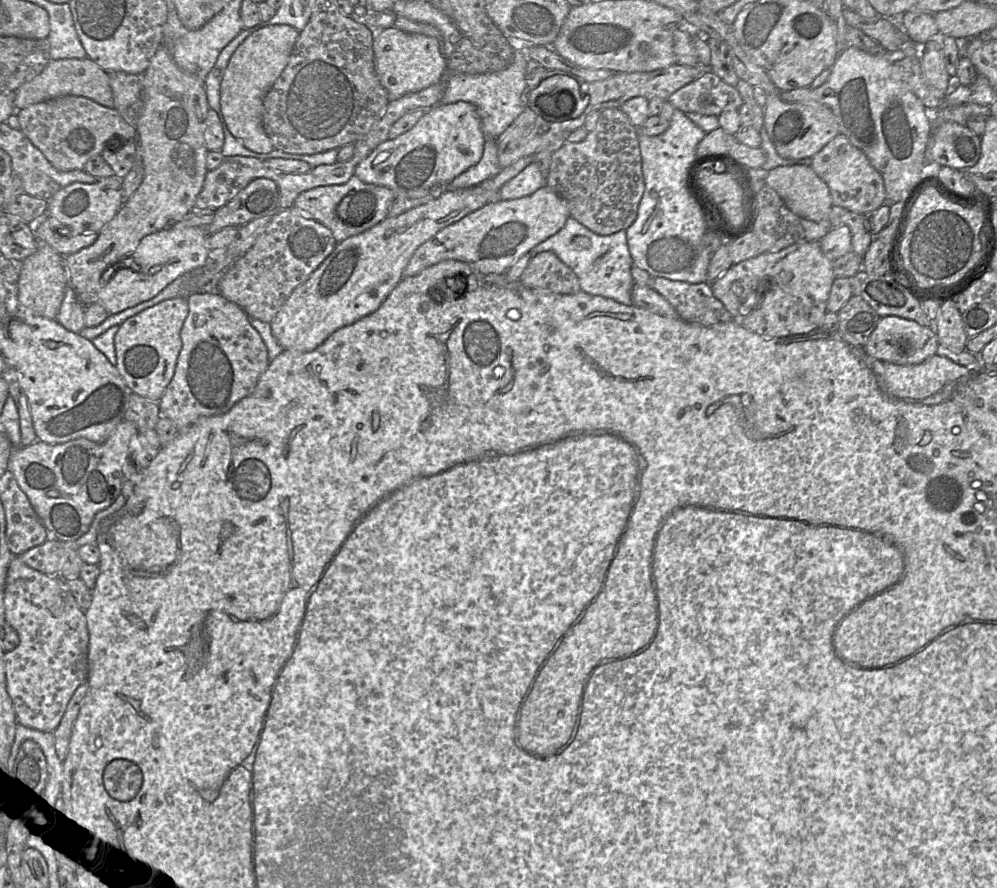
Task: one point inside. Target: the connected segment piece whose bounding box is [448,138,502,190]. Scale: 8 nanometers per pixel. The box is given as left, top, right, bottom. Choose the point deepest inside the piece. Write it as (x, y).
(488, 166)

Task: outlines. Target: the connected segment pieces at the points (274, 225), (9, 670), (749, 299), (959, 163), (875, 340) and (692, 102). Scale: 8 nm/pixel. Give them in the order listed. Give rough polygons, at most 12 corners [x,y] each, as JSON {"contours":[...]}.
{"contours":[[[278,210],[217,290],[270,323],[337,243]],[[10,561],[4,656],[17,723],[53,733],[88,676],[64,581]],[[813,241],[733,264],[711,289],[765,337],[819,328],[834,279]],[[935,123],[926,161],[965,171],[981,154],[966,125]],[[880,317],[863,345],[869,356],[916,365],[936,354],[932,326]],[[709,68],[670,97],[684,113],[719,116],[744,103]]]}

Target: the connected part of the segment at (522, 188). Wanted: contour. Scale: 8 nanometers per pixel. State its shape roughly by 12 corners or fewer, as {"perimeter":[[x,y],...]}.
{"perimeter":[[532,162],[501,187],[499,198],[517,199],[547,185]]}

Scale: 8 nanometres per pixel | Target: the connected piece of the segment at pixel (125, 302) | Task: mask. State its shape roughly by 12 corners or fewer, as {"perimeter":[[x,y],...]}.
{"perimeter":[[205,228],[145,236],[102,276],[115,314],[209,263]]}

